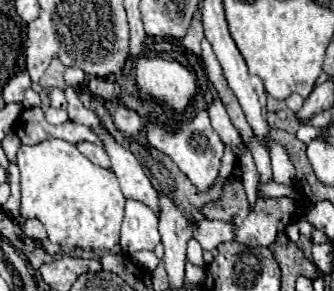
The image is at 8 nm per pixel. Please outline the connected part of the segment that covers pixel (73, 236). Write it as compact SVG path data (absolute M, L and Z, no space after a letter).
M48 139L32 147L22 145L16 163L20 167L20 189L22 189L20 215L24 219L38 219L46 227L52 243L58 243L62 249L80 247L80 249L106 249L106 251L112 251L112 247L118 245L126 199L120 191L116 175L110 169L96 167L88 157L84 157L76 149L76 145L62 139Z

